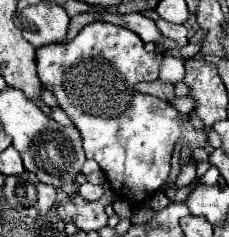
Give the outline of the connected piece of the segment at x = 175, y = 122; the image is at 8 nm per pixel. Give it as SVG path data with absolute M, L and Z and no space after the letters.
M102 21L86 25L70 43L54 43L36 49L38 77L42 85L52 91L62 111L82 133L86 157L94 159L102 167L108 181L112 183L112 191L136 207L142 205L152 193L162 189L168 181L170 161L178 141L188 145L190 151L206 145L206 133L196 131L192 123L188 119L182 119L182 115L168 101L136 91L136 83L158 79L162 57L164 55L160 51L148 53L136 33L128 31L126 27L116 27Z

